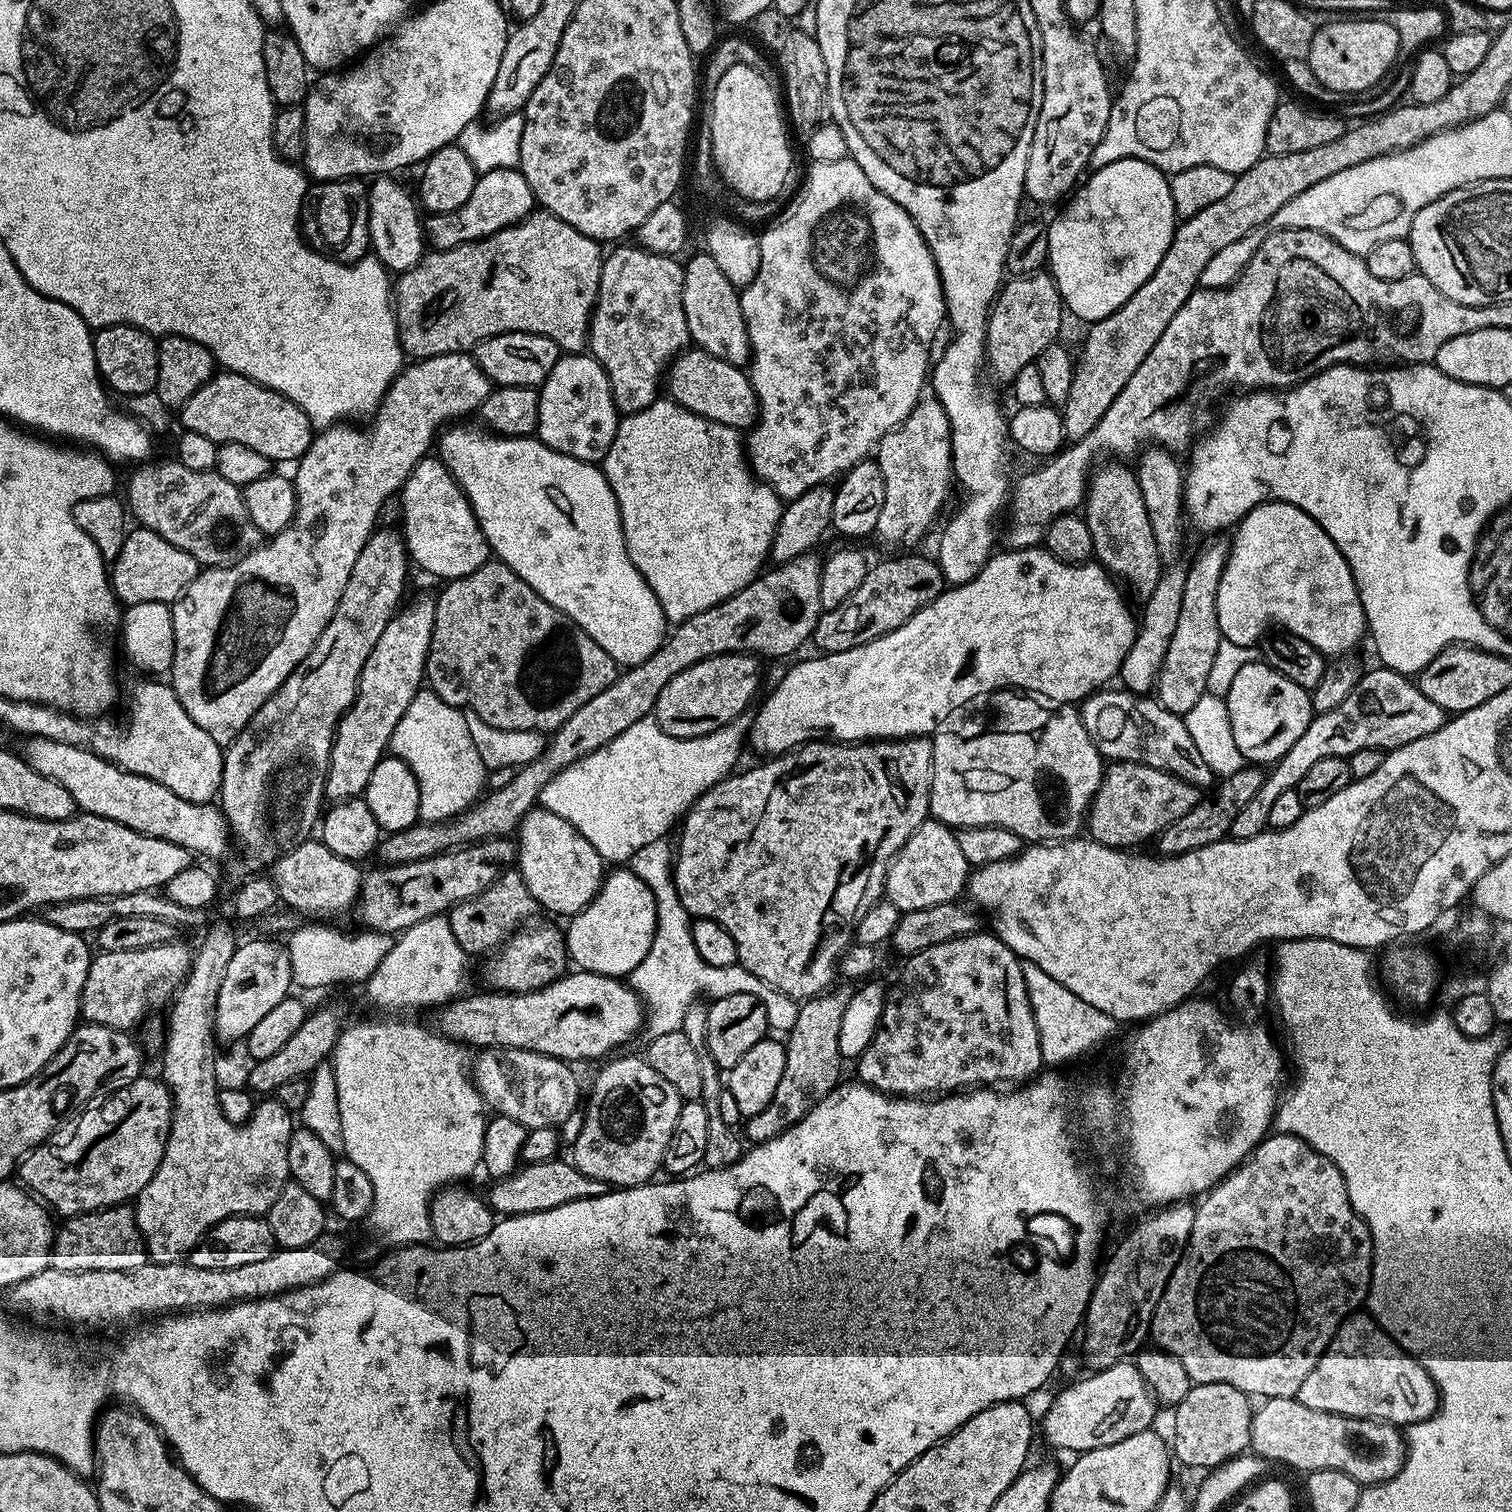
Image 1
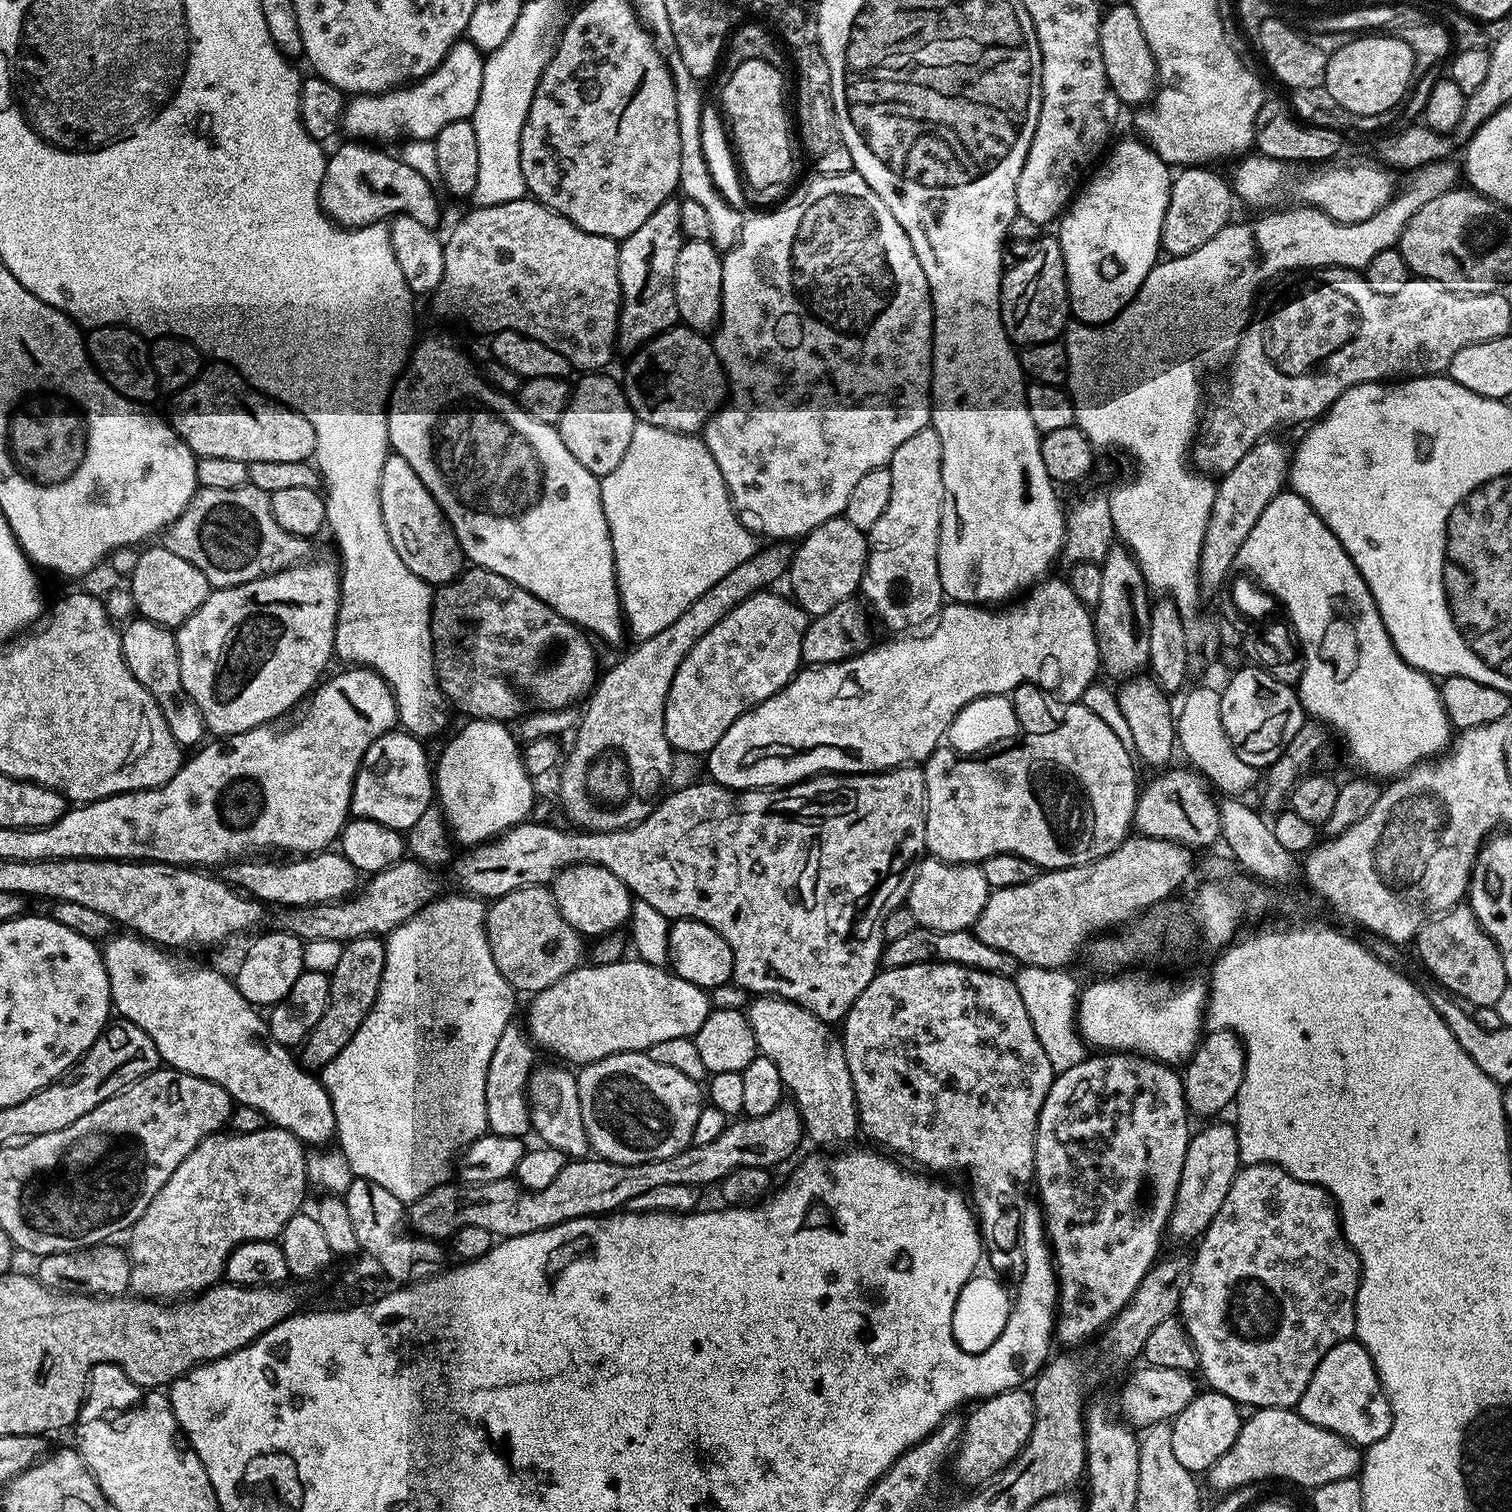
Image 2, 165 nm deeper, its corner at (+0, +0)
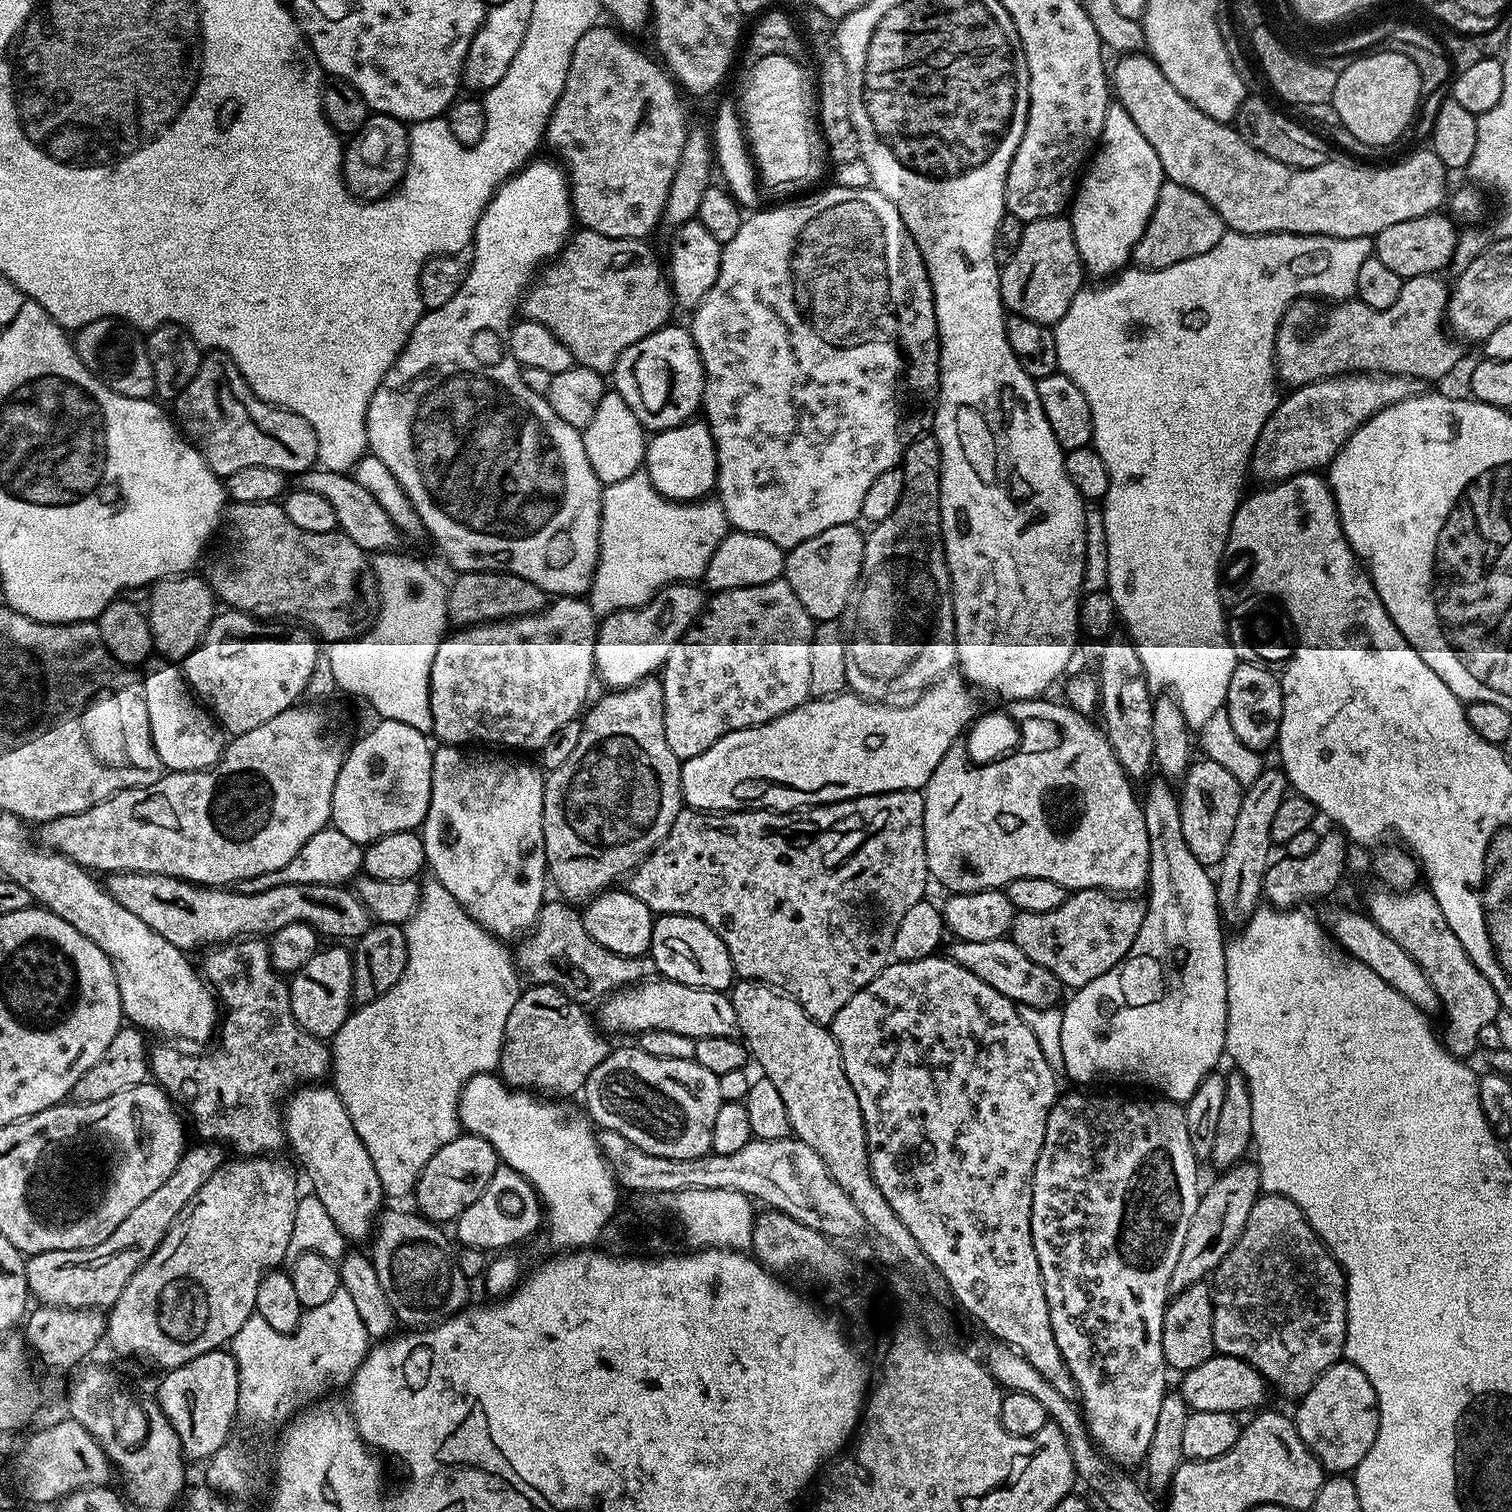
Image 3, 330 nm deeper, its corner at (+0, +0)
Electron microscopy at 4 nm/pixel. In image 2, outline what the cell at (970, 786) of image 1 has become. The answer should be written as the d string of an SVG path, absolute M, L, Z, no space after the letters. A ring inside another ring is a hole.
M1066 702L1066 726L1070 726L1070 742L1062 738L1064 734L1060 734L1060 738L1056 738L1056 734L1052 734L1054 738L1046 738L1044 742L1054 742L1056 740L1056 746L1052 746L1052 744L1050 746L1040 746L1042 750L1046 748L1046 750L1054 750L1054 752L1042 752L1042 750L1028 752L1028 750L1024 750L1020 746L1017 740L1011 741L1011 743L1001 747L999 750L992 750L987 754L974 756L961 756L959 752L955 752L954 749L947 746L937 748L922 764L924 777L926 778L926 806L924 808L924 817L926 818L925 849L935 859L944 860L947 864L980 864L994 854L1018 854L1022 858L1029 860L1031 864L1035 864L1037 869L1040 870L1082 866L1083 864L1094 862L1114 850L1118 850L1120 843L1128 839L1134 828L1132 819L1136 809L1138 783L1136 784L1137 765L1134 763L1133 753L1130 751L1129 745L1122 739L1122 736L1122 741L1120 741L1119 734L1098 713L1091 712L1084 705L1084 702Z

